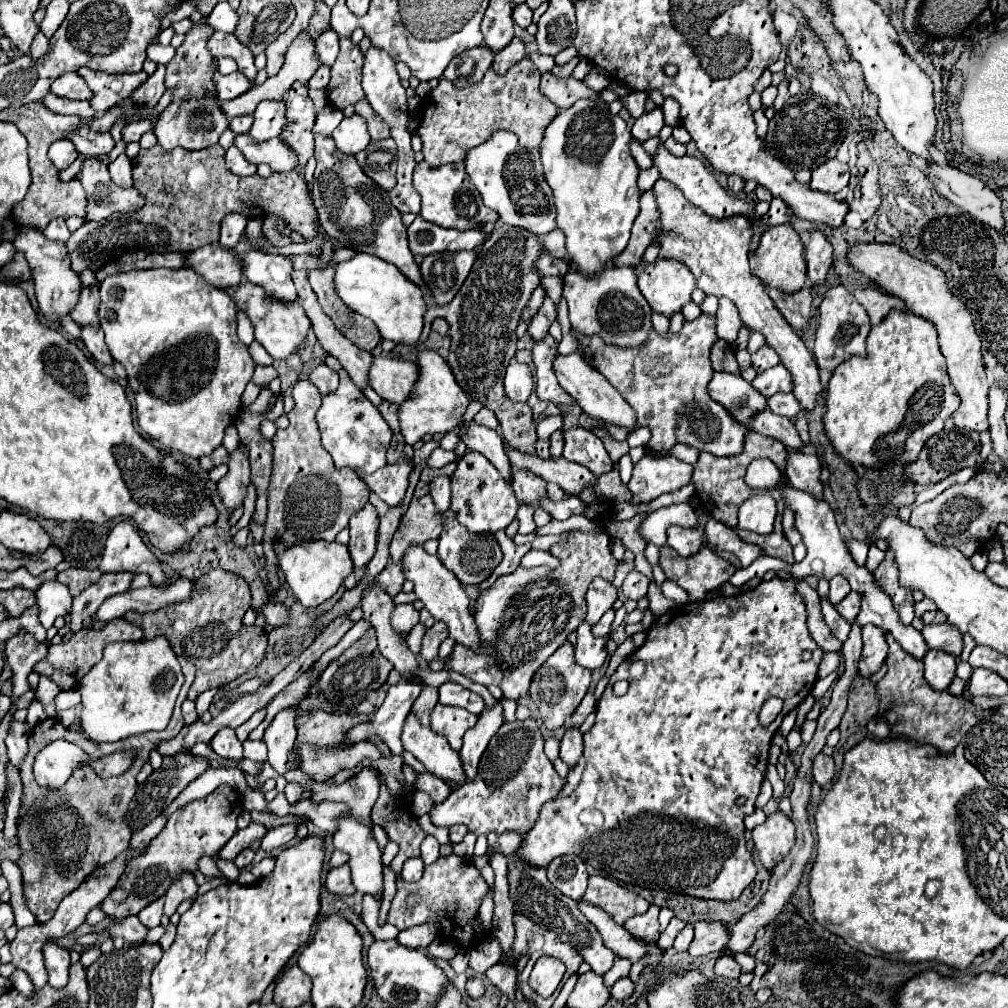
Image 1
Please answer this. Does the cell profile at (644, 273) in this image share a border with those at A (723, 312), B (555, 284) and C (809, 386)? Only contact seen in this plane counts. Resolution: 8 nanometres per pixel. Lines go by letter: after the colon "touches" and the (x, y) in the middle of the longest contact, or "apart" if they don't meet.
A: apart
B: apart
C: touches (684, 264)

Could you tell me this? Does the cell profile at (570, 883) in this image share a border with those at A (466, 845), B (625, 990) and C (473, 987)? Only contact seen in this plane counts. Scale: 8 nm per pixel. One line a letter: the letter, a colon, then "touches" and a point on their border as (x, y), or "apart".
A: apart
B: apart
C: apart

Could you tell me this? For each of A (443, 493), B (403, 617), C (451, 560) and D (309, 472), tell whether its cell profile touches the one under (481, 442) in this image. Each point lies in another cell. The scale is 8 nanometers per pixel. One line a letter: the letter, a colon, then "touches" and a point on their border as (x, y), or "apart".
A: apart
B: apart
C: apart
D: apart

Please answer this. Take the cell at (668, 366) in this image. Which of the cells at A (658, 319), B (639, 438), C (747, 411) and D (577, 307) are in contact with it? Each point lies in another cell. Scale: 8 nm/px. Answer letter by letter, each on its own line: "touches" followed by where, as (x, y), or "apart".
A: touches (660, 332)
B: touches (647, 429)
C: touches (722, 405)
D: touches (610, 343)

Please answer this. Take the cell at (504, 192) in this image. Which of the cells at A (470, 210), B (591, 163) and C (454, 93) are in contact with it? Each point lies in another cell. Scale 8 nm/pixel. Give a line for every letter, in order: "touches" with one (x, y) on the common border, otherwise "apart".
A: touches (479, 192)
B: touches (548, 186)
C: touches (491, 136)

